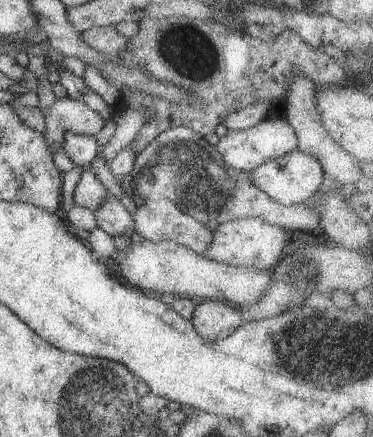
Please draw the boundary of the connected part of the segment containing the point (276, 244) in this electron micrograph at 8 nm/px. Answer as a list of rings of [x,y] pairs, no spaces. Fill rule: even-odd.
[[[258,217],[243,218],[218,225],[213,232],[213,239],[201,255],[214,262],[235,267],[254,267],[259,271],[272,270],[282,257],[287,239],[286,230],[279,226],[268,224]]]

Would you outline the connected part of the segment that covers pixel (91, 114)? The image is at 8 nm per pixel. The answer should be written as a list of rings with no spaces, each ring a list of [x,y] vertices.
[[[68,97],[57,99],[52,108],[42,109],[42,114],[46,122],[42,137],[48,144],[60,144],[68,133],[96,137],[106,124],[96,110]]]

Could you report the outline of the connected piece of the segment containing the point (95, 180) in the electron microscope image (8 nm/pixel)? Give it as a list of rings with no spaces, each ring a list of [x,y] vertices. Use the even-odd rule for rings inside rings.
[[[91,165],[83,168],[82,179],[78,182],[78,186],[74,188],[74,203],[80,204],[82,208],[88,208],[95,211],[104,204],[108,190],[104,186],[104,182],[96,176],[96,172],[92,170]]]

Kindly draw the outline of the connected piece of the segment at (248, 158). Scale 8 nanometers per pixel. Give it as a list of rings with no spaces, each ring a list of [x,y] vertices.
[[[273,112],[252,128],[228,129],[215,147],[228,167],[250,172],[267,161],[276,160],[296,150],[298,141],[297,134],[286,117],[281,113]]]

